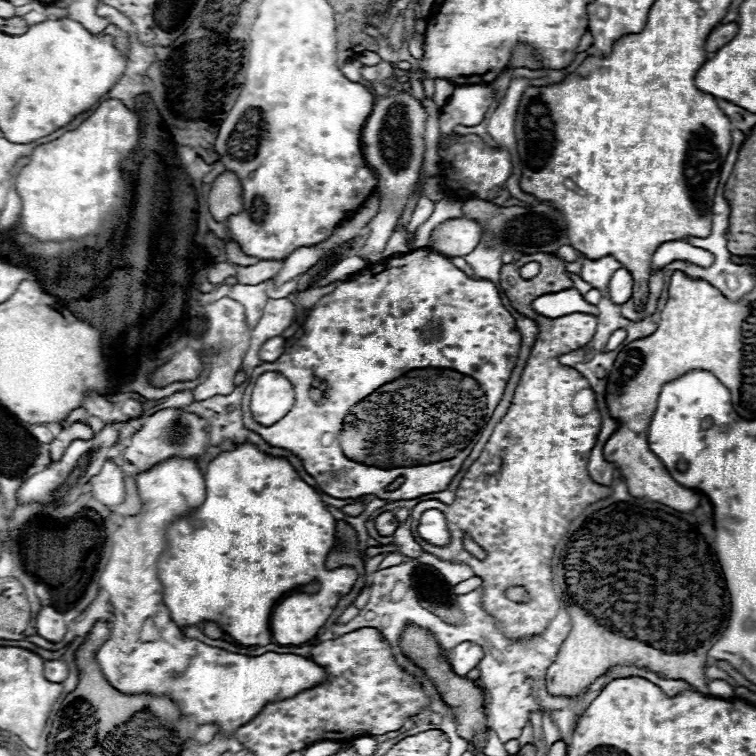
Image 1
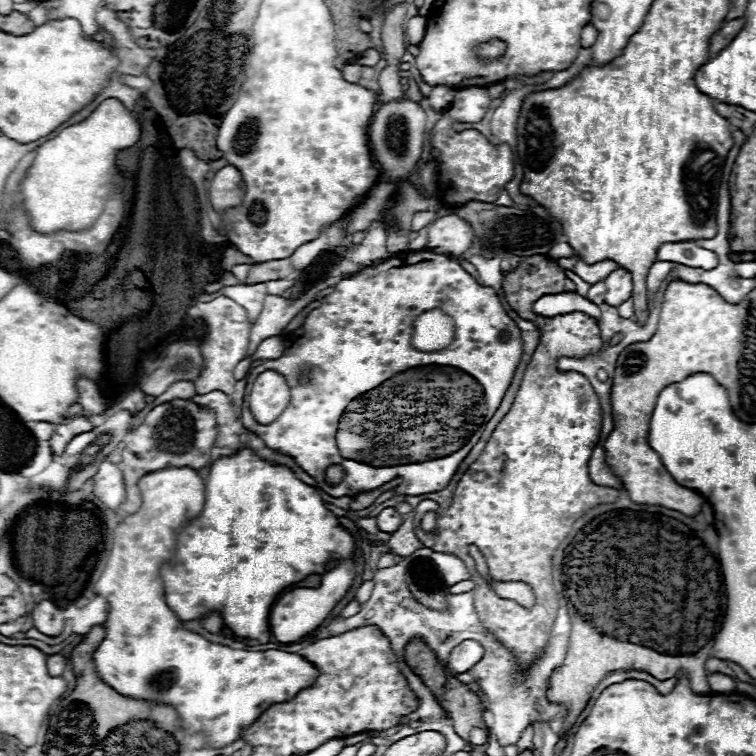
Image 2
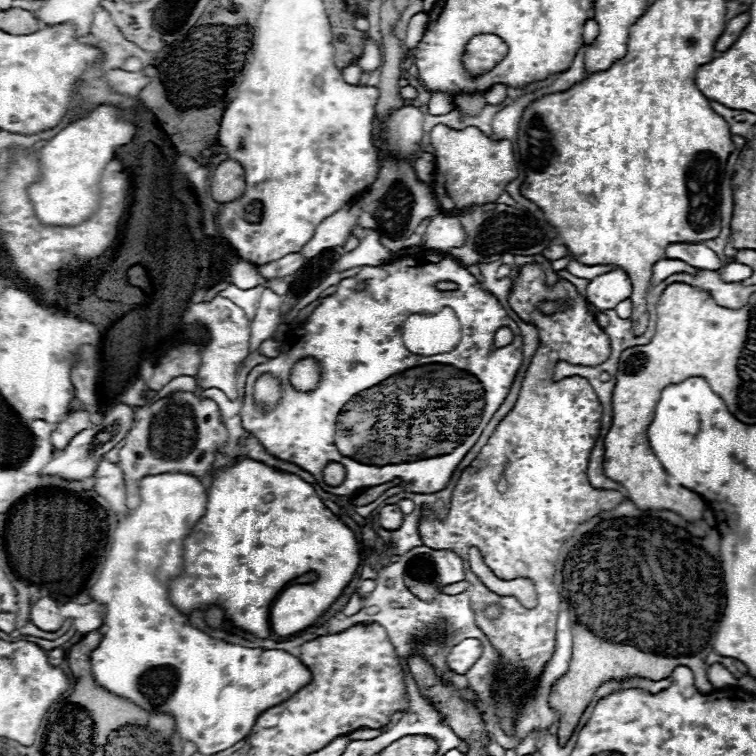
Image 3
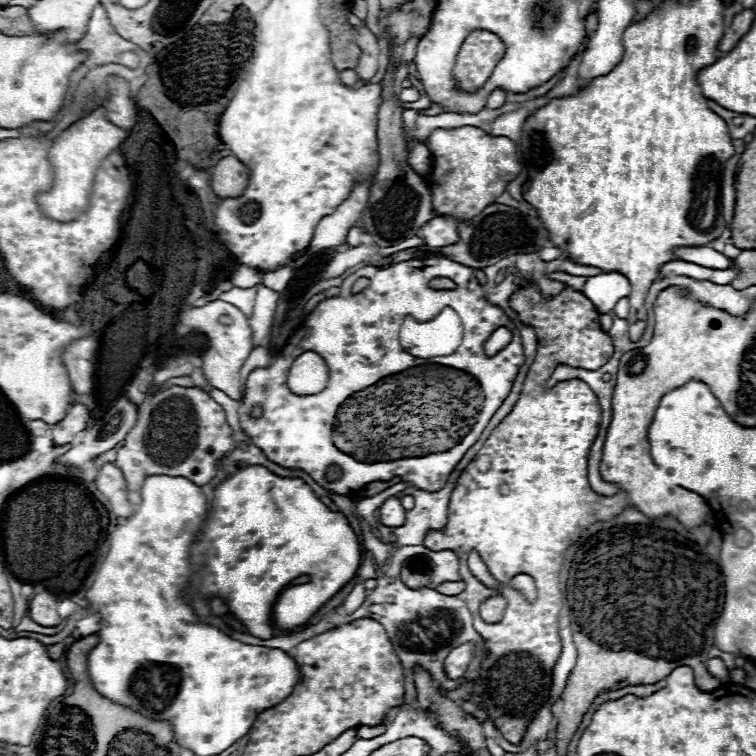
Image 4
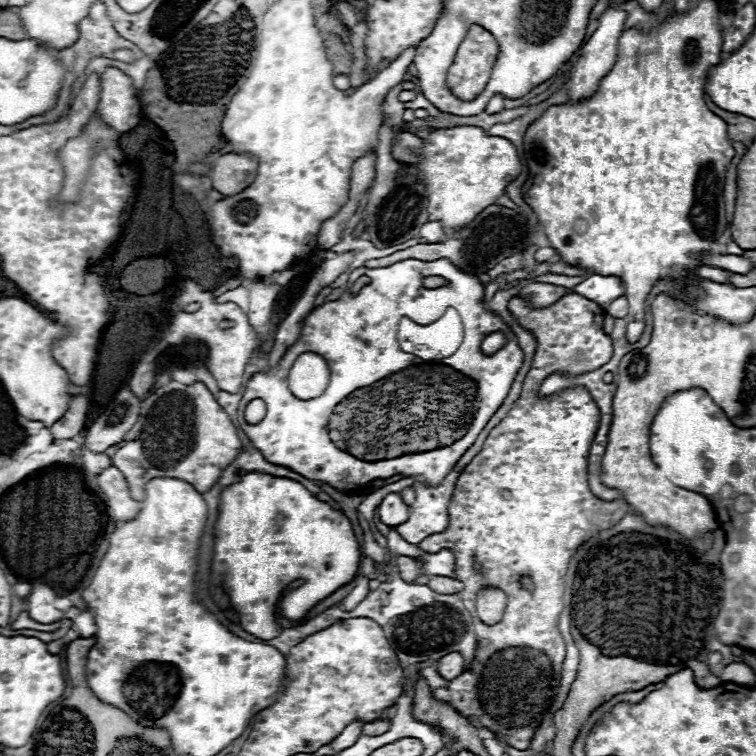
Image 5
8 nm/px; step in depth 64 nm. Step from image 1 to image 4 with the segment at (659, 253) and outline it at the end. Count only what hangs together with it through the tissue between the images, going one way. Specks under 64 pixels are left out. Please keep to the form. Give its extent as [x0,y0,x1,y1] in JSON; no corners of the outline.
[676,246,736,270]

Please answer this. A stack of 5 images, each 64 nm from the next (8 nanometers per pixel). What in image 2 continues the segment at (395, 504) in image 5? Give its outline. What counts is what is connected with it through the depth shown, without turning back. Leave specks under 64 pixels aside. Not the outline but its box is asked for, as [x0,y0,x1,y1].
[378,508,402,532]

